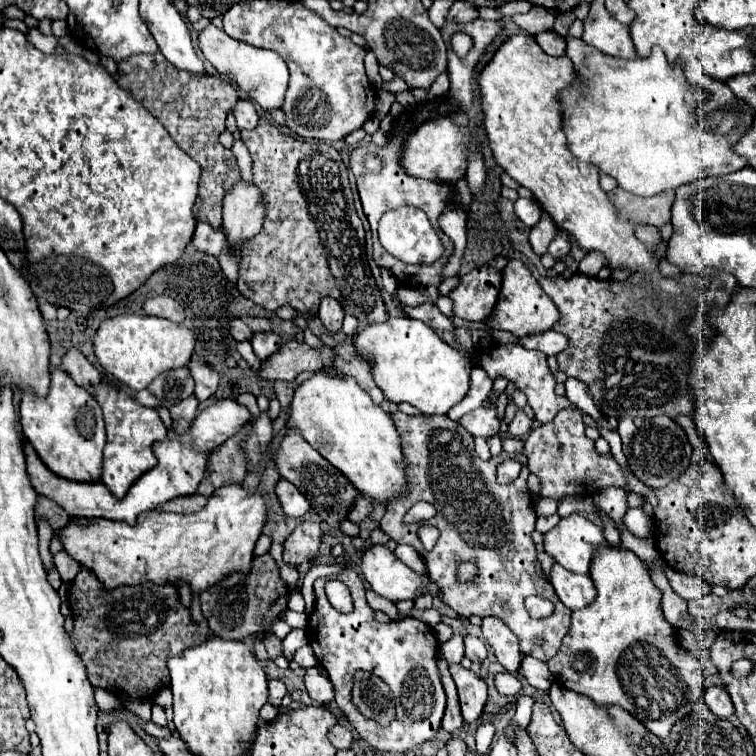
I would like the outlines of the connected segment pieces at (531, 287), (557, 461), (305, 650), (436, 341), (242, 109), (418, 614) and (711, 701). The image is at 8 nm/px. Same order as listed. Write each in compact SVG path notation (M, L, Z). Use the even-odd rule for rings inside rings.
M510 260L508 266L502 270L502 288L498 304L490 316L490 326L494 330L506 330L512 332L516 338L524 338L530 334L552 330L552 326L558 322L560 312L556 304L544 294L538 280L532 276L532 272L520 262Z
M574 406L564 408L552 422L534 428L526 442L524 454L528 458L528 470L540 478L540 496L562 500L566 496L594 494L606 486L624 486L626 478L618 462L610 456L600 456L594 450L594 440L586 438L586 426L582 424L582 412Z
M310 643L304 644L302 648L296 650L294 661L304 669L314 667L314 665L317 665L318 663L316 656L314 658L314 650L312 649L312 646L310 646Z
M388 316L386 322L368 324L356 334L354 346L362 356L372 358L372 374L388 402L408 402L422 414L446 414L454 404L462 402L470 390L472 364L462 352L448 346L426 326L414 318Z
M238 100L238 104L232 108L236 114L236 122L238 122L238 130L252 130L258 126L260 122L260 114L256 112L256 108L252 106L252 102L248 100Z
M413 608L410 612L410 616L428 624L431 627L435 627L441 622L441 616L439 612L434 609L420 611L416 608Z
M712 686L706 690L704 700L708 708L718 716L718 718L730 718L734 714L734 706L730 700L730 694L722 686Z

